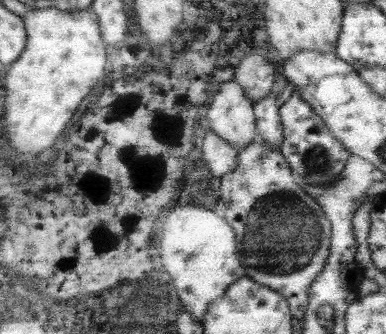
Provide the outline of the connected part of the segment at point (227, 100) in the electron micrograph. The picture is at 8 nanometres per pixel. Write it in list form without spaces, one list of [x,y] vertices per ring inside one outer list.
[[[237,81],[223,82],[215,92],[215,122],[209,122],[208,129],[237,150],[257,138],[252,101]]]

